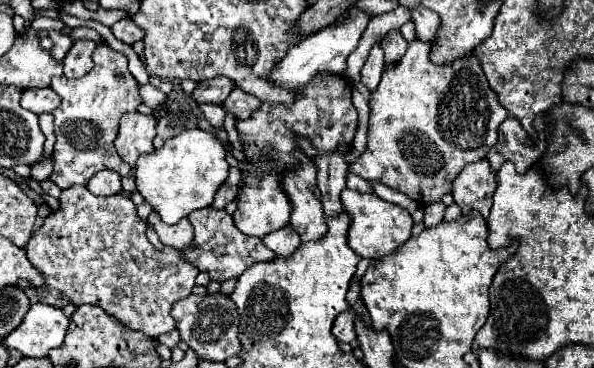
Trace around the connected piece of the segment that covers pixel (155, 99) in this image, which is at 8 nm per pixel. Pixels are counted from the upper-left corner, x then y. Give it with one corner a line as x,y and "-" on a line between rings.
141,85
139,87
139,93
141,93
141,99
145,105
149,105
151,109
157,109
163,101
165,101
165,93
153,85

